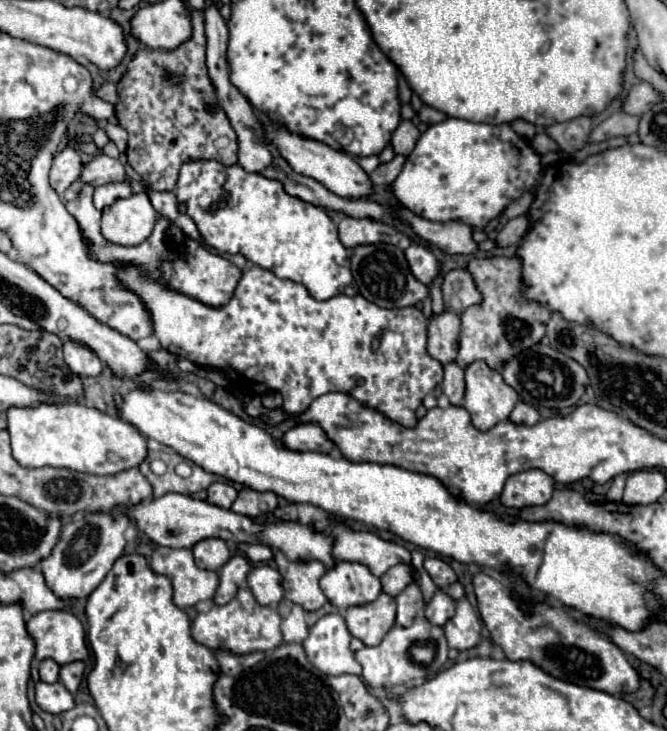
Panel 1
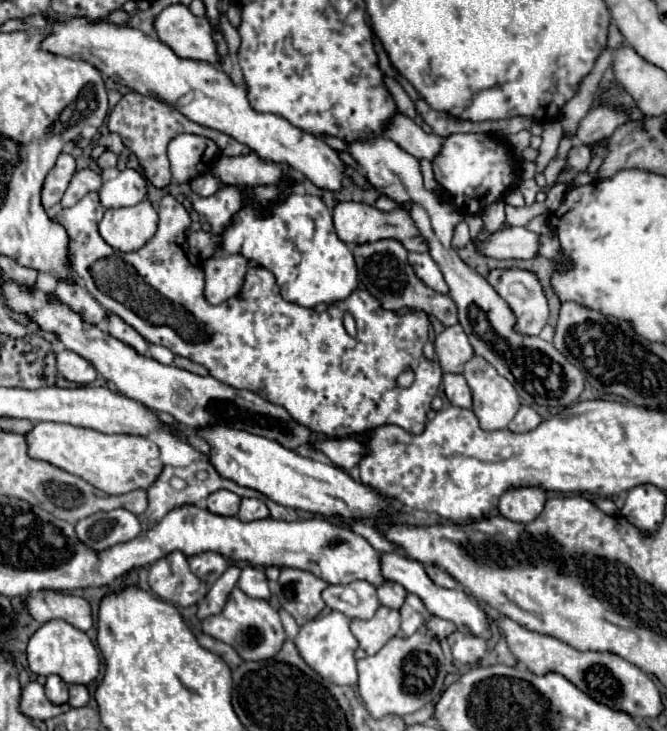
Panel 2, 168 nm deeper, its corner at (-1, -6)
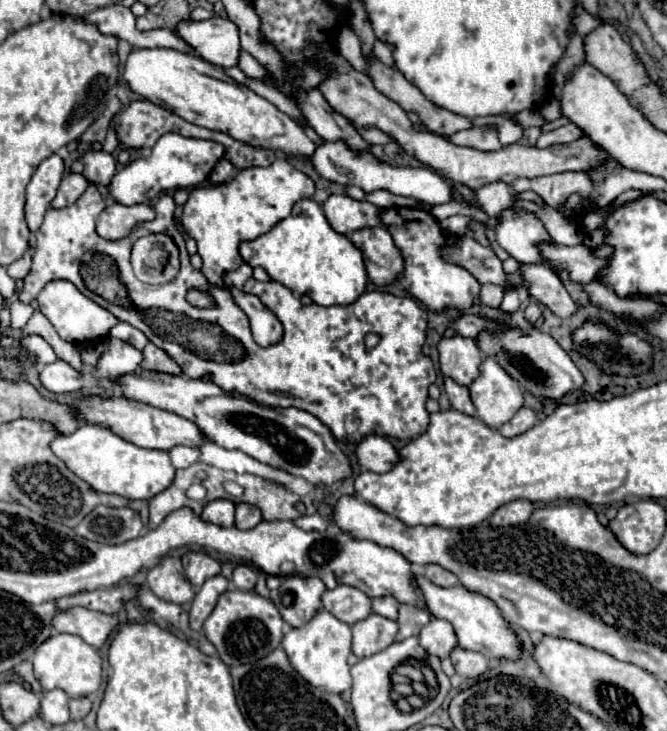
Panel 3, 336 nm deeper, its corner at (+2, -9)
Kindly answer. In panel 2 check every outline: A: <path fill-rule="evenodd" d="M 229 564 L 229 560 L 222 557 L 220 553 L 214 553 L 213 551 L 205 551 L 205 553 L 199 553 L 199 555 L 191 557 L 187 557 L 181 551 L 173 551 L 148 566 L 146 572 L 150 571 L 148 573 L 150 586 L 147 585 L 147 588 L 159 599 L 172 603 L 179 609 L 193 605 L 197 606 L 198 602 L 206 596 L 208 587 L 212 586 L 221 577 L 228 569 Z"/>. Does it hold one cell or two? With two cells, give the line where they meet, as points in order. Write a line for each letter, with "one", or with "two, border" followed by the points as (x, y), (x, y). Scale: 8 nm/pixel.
A: two, border (187, 557), (189, 568), (207, 587)

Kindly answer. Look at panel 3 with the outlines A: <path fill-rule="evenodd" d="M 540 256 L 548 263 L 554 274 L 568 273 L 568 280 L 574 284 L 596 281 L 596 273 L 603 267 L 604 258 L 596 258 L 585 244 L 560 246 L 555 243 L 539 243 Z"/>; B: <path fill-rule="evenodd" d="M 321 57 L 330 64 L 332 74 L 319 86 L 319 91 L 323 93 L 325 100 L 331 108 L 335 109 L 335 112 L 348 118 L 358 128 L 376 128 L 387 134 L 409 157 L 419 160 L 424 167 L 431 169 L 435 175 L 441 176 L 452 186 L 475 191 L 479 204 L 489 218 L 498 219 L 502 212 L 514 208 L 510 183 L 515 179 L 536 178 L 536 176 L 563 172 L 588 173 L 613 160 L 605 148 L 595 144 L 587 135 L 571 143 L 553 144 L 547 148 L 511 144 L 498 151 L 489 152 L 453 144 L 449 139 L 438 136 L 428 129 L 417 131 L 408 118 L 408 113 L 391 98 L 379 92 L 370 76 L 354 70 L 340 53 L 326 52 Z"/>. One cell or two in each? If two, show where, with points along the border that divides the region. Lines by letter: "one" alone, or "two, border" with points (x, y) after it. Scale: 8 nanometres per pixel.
A: one
B: two, border (509, 185), (504, 181), (491, 181), (483, 185), (476, 192)

